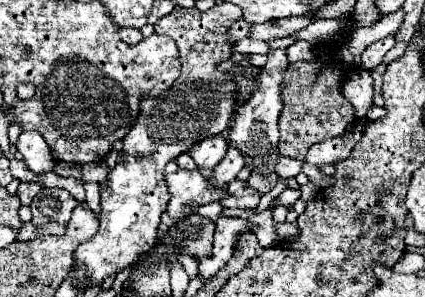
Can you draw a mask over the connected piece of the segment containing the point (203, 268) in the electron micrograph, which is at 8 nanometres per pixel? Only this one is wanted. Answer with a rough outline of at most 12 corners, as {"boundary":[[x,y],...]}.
{"boundary":[[220,217],[212,251],[198,261],[198,277],[212,277],[230,259],[244,219]]}

